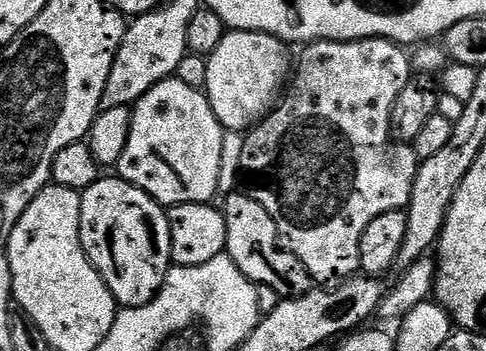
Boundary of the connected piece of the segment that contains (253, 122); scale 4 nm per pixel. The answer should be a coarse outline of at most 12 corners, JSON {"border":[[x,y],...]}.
{"border":[[228,32],[205,90],[227,131],[250,131],[289,81],[288,46]]}

